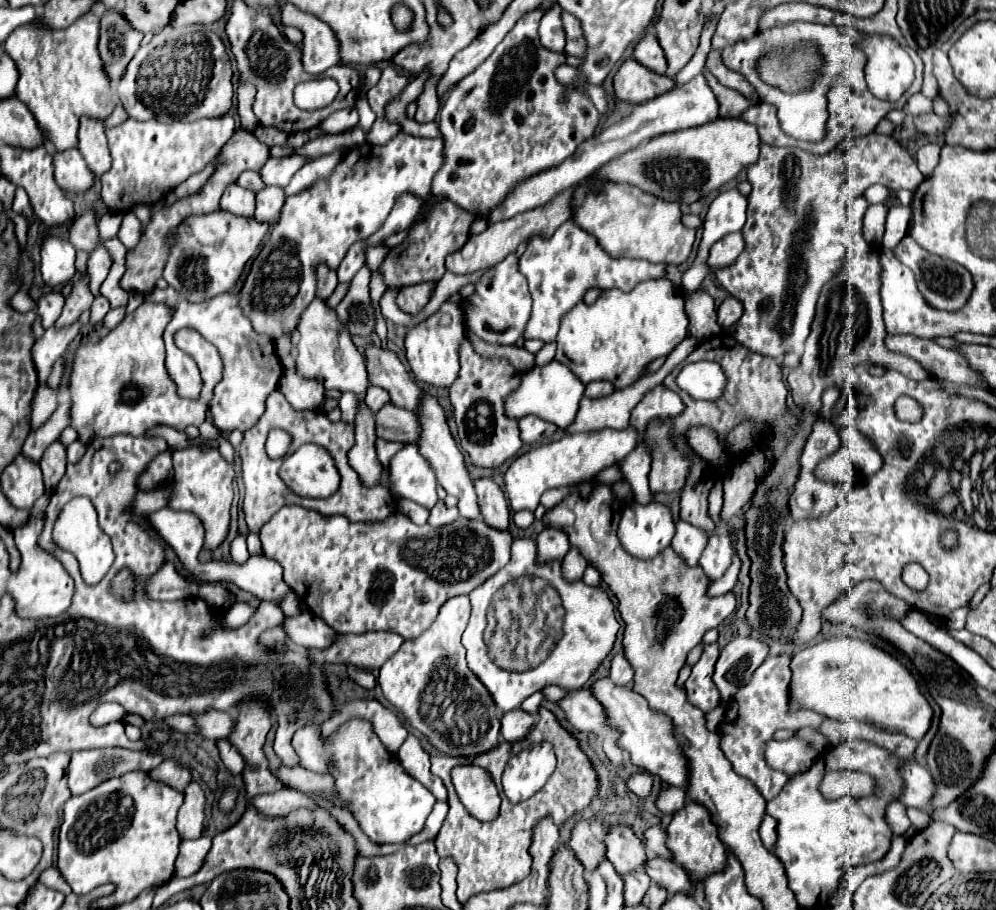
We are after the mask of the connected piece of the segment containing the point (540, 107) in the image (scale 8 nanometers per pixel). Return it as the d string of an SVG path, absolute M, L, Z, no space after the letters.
M534 9L524 15L496 51L476 71L472 71L472 75L466 75L456 83L440 109L440 131L444 135L446 161L434 177L432 193L444 195L476 217L486 219L518 181L560 165L580 143L594 135L600 121L598 109L582 89L566 87L556 81L554 71L566 63L566 55L542 47L538 39L538 21L542 15L544 9Z

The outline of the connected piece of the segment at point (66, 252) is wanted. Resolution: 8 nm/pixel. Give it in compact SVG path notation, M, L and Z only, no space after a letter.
M48 237L42 243L42 261L40 261L40 271L42 279L50 287L64 287L68 281L72 281L76 267L76 249L68 243L64 237Z

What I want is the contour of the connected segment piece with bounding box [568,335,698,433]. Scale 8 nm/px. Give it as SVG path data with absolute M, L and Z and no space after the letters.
M688 335L688 337L680 343L680 347L676 347L676 351L672 351L672 355L666 357L666 363L664 363L656 373L642 377L640 381L632 383L632 387L628 387L628 389L626 389L626 387L624 387L624 389L616 389L612 395L608 395L608 397L604 397L604 399L588 399L588 397L582 397L578 415L576 415L574 423L568 427L568 433L576 433L576 431L594 431L594 429L604 429L604 427L616 427L616 429L628 427L628 419L630 419L632 407L644 397L644 393L646 393L648 389L652 389L652 387L656 387L658 383L662 383L664 377L666 377L680 361L684 361L684 359L688 357L688 353L692 353L692 351L696 349L696 345L698 345L698 341L692 339L692 335Z

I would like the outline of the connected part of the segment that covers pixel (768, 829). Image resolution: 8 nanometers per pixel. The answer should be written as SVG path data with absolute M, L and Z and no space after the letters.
M766 815L764 817L764 821L762 821L762 825L760 825L760 837L762 837L762 843L764 843L764 847L768 849L768 851L774 851L774 847L776 847L776 819L774 817L770 817L770 815Z

